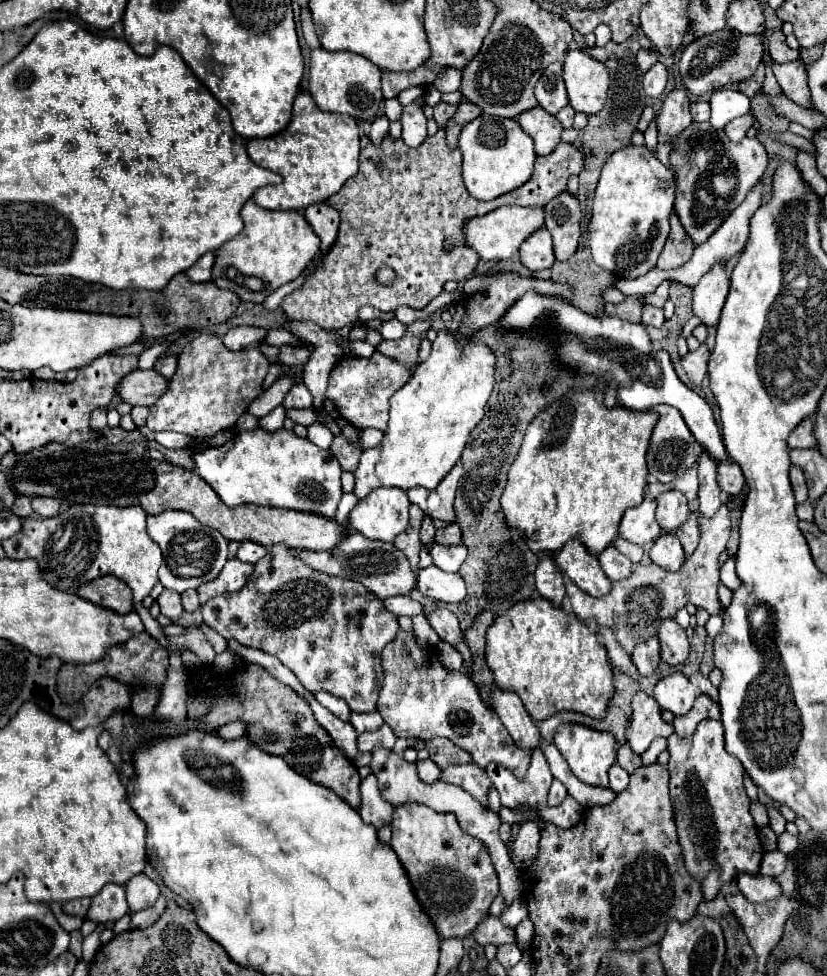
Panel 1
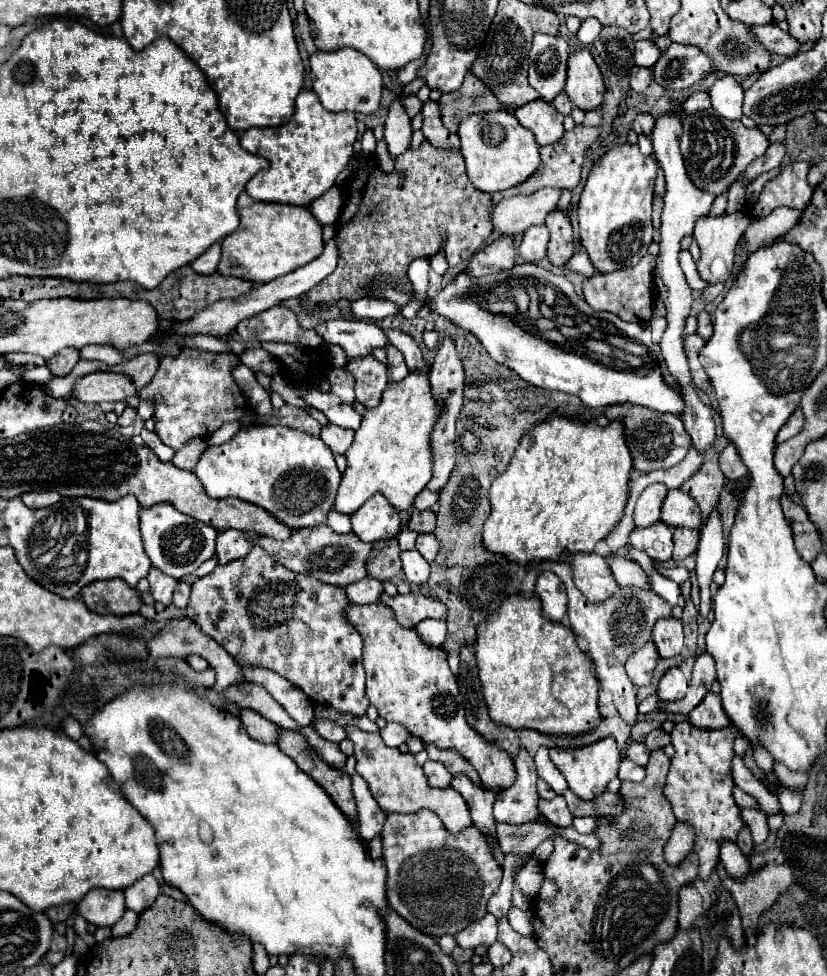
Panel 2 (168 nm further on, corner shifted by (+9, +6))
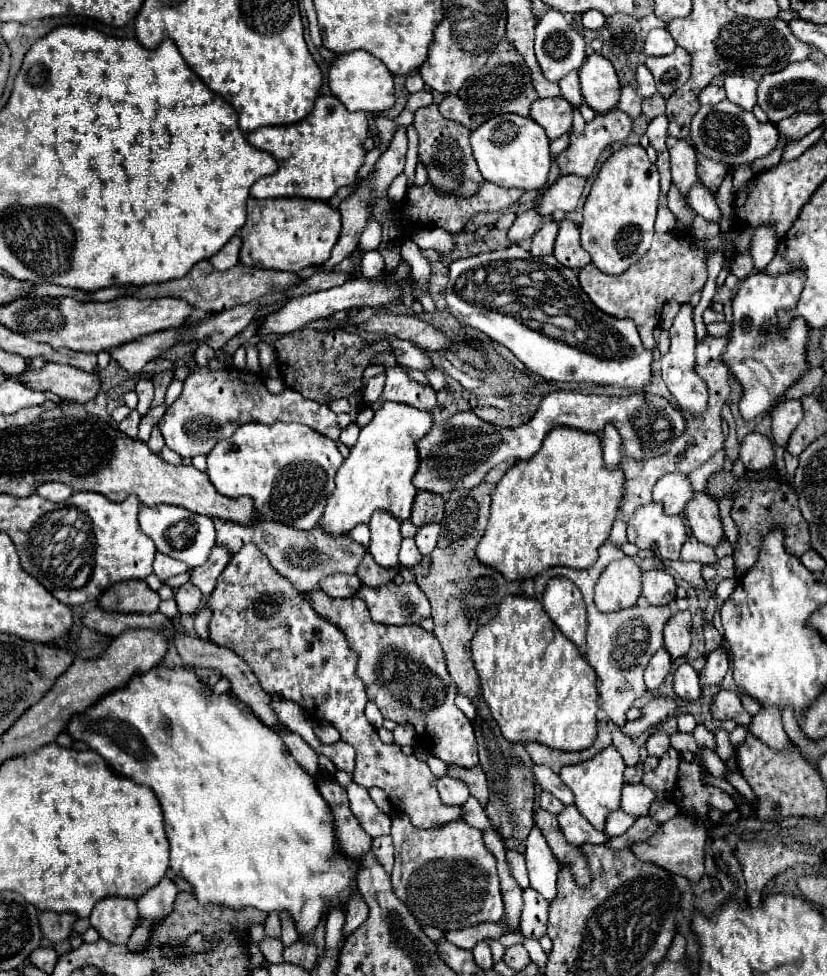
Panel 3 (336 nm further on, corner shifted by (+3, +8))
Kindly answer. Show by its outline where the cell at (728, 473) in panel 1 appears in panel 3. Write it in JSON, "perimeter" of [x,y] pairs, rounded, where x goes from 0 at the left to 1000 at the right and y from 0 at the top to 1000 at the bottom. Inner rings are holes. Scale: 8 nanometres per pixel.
{"perimeter":[[[902,445],[895,457],[895,469],[904,482],[924,482],[936,473],[936,455],[924,445]]]}

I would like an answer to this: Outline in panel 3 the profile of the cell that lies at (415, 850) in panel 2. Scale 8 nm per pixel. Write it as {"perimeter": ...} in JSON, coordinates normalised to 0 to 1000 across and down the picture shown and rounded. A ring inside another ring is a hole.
{"perimeter":[[[479,834],[474,838],[474,859],[479,869],[479,889],[474,895],[476,916],[508,947],[532,953],[556,953],[580,945],[602,945],[607,941],[609,926],[600,895],[600,879],[588,871],[578,848],[551,840],[534,848],[508,850],[496,844],[491,834]]]}

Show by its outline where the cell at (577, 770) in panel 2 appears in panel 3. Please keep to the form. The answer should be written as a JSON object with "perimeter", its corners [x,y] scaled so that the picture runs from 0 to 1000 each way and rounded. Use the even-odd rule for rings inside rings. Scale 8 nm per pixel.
{"perimeter":[[[730,766],[728,770],[723,770],[716,779],[694,783],[694,785],[682,785],[677,789],[677,797],[680,801],[692,809],[694,814],[694,826],[696,830],[721,848],[721,850],[730,850],[733,838],[738,832],[750,828],[750,811],[755,805],[755,779],[752,775],[745,770],[745,766]]]}

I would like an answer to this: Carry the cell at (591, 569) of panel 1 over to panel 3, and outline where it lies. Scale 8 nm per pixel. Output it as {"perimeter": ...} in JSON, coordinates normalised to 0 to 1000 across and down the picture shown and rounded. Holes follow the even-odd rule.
{"perimeter":[[[759,570],[733,580],[721,596],[718,617],[726,627],[745,627],[767,621],[774,613],[776,582]]]}

